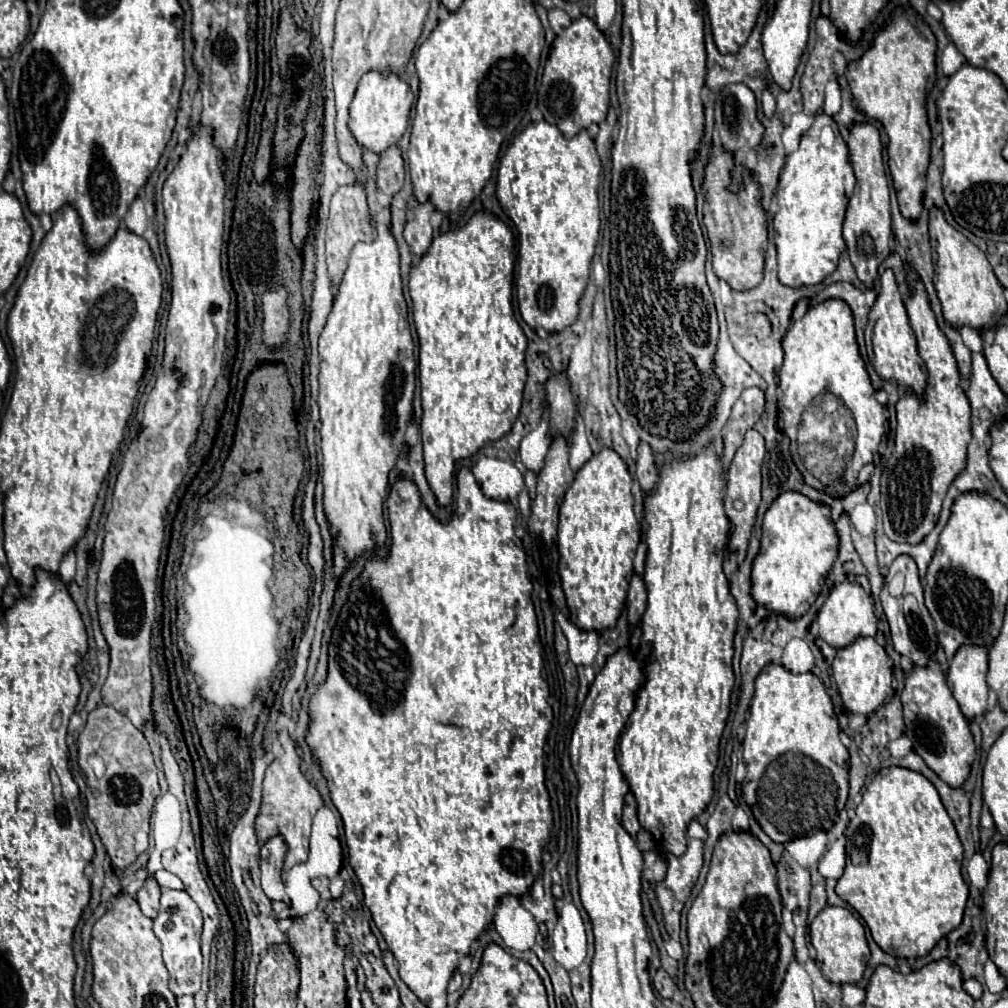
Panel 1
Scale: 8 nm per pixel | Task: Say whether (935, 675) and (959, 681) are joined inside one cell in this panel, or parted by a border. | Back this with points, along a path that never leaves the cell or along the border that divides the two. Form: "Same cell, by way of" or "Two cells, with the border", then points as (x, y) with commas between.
Two cells, with the border (949, 662), (947, 682), (950, 686), (950, 691), (952, 691), (954, 699), (958, 701), (962, 713), (969, 720)

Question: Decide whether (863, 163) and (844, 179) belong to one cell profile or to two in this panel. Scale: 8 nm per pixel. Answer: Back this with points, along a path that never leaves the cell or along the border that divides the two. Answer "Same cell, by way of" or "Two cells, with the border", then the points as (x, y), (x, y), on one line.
Two cells, with the border (845, 135), (848, 149), (850, 150), (852, 167), (857, 179), (854, 192), (847, 204), (843, 224), (846, 250)

